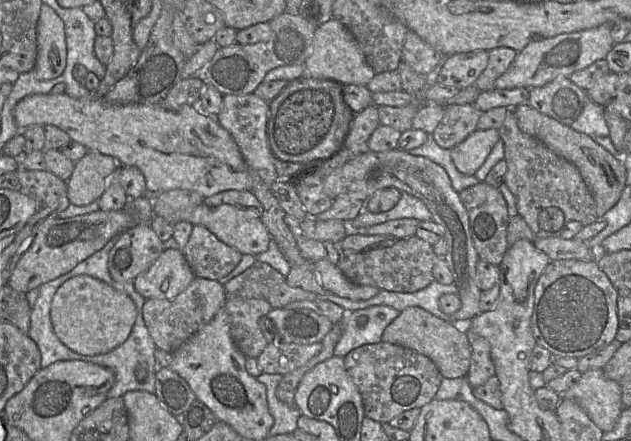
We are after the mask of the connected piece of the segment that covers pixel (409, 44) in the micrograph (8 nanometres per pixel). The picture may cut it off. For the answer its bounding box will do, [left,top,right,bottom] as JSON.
[402,30,443,74]

